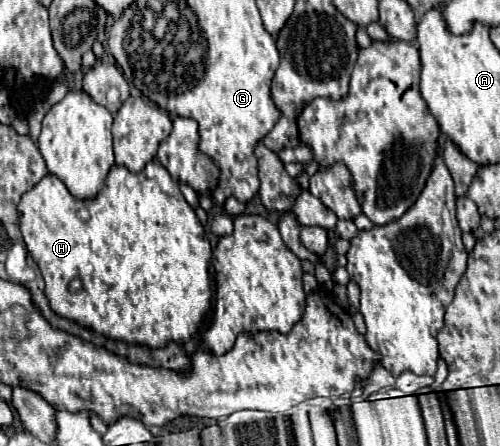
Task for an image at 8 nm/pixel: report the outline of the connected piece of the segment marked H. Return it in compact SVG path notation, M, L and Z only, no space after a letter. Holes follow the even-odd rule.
M151 161L147 163L147 167L141 173L131 173L127 167L123 165L113 165L111 171L107 175L105 186L97 197L93 199L75 199L69 189L65 187L65 183L57 177L57 175L45 175L33 189L29 189L19 205L19 227L27 245L27 251L31 253L31 257L35 259L43 279L45 279L45 295L49 299L51 309L65 319L77 321L109 339L119 339L119 341L127 341L127 343L137 343L137 345L145 345L149 349L159 349L165 347L167 343L175 341L175 343L185 343L191 339L191 335L199 329L205 313L211 307L211 279L209 279L209 261L212 258L212 248L205 237L205 229L201 227L201 223L195 217L195 211L189 207L189 203L185 201L179 183L173 181L167 173L167 169L159 163L159 161ZM73 279L81 279L83 287L79 291L69 291L69 283Z

